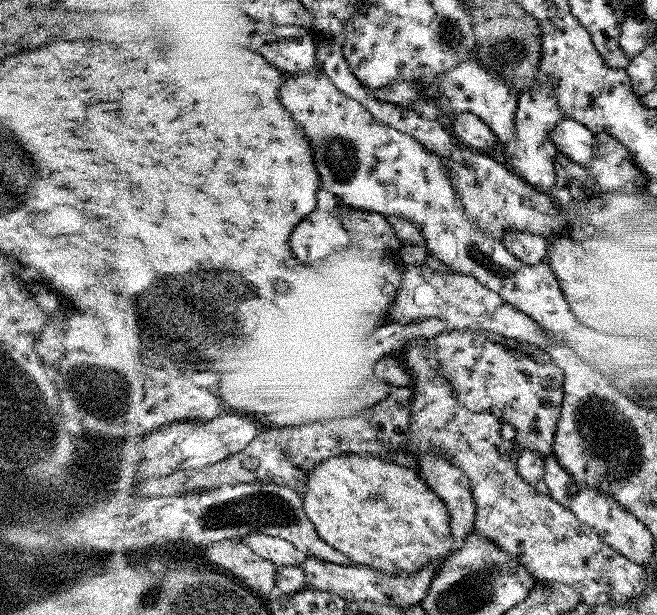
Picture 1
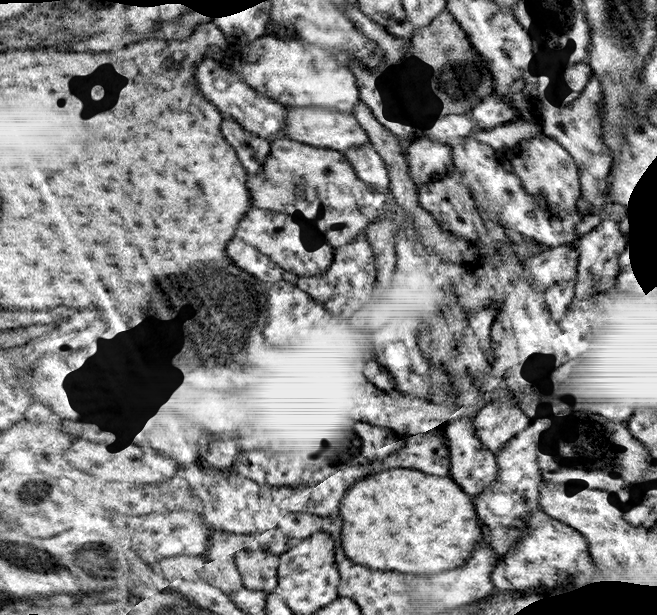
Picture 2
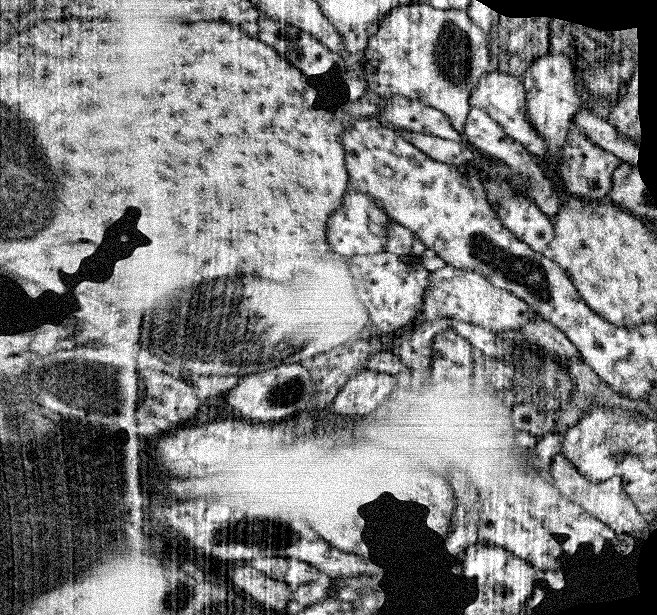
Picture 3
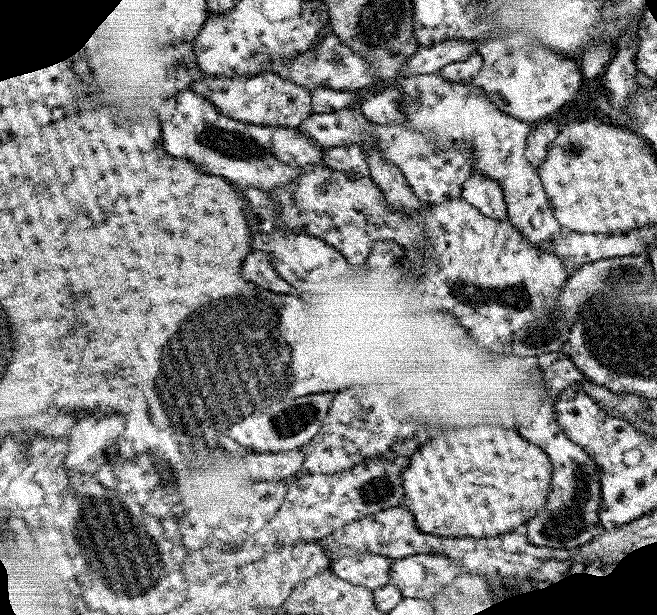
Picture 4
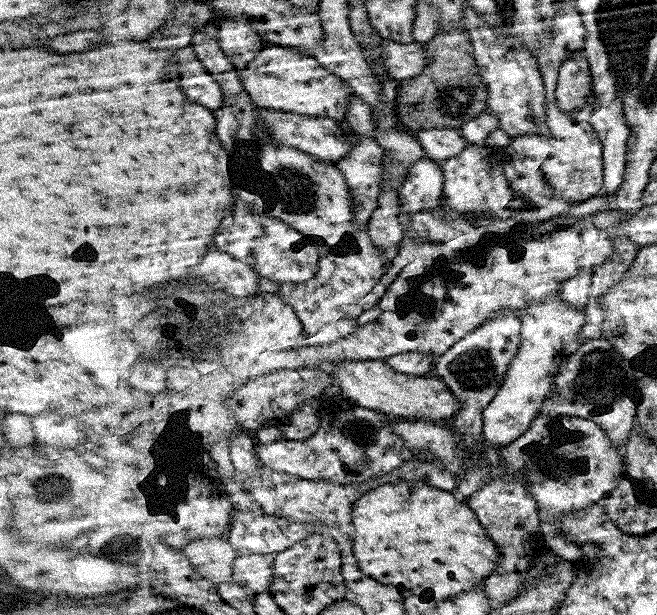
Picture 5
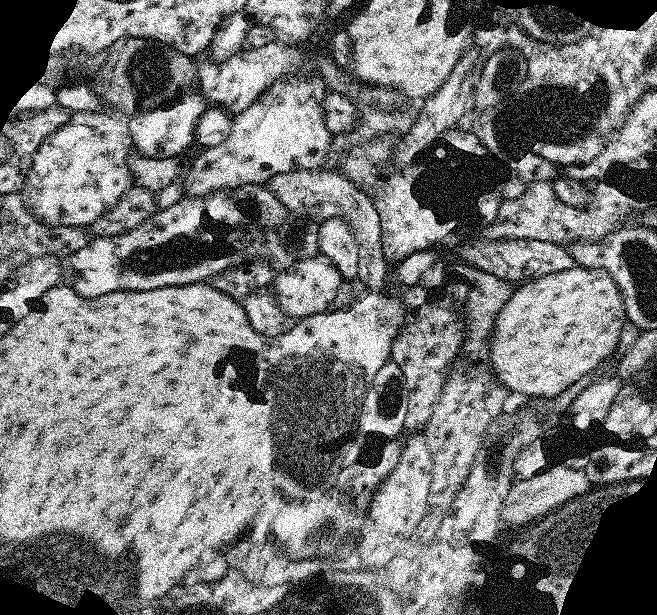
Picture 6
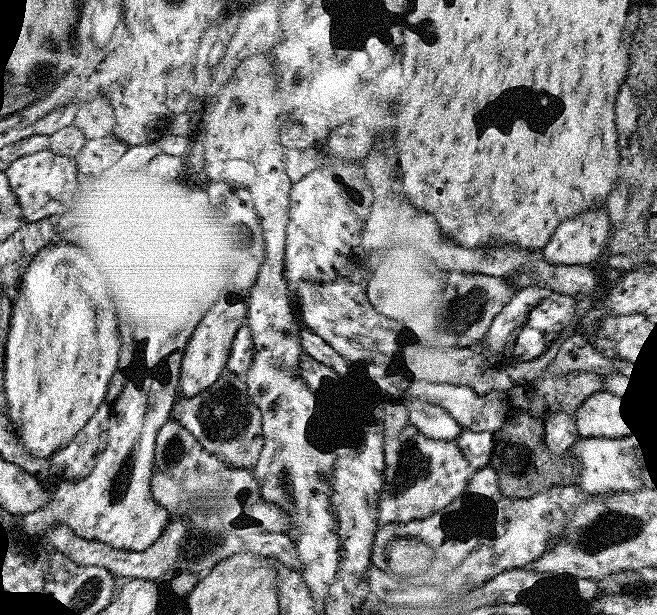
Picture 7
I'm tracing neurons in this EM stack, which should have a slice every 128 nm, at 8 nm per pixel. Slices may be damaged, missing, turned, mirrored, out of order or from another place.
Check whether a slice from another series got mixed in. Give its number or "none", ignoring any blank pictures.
none

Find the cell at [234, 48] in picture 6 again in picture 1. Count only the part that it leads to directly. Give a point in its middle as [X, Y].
[572, 138]

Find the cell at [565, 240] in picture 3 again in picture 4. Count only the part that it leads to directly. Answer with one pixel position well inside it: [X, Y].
[600, 179]

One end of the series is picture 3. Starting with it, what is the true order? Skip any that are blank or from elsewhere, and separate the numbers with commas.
3, 1, 6, 4, 2, 5, 7

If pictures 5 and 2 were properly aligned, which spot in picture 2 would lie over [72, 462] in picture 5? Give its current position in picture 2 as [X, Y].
[50, 476]

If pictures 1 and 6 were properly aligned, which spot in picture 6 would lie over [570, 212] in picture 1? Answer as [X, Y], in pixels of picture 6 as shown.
[306, 40]

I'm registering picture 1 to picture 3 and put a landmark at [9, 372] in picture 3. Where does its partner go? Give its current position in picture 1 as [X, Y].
[18, 374]

